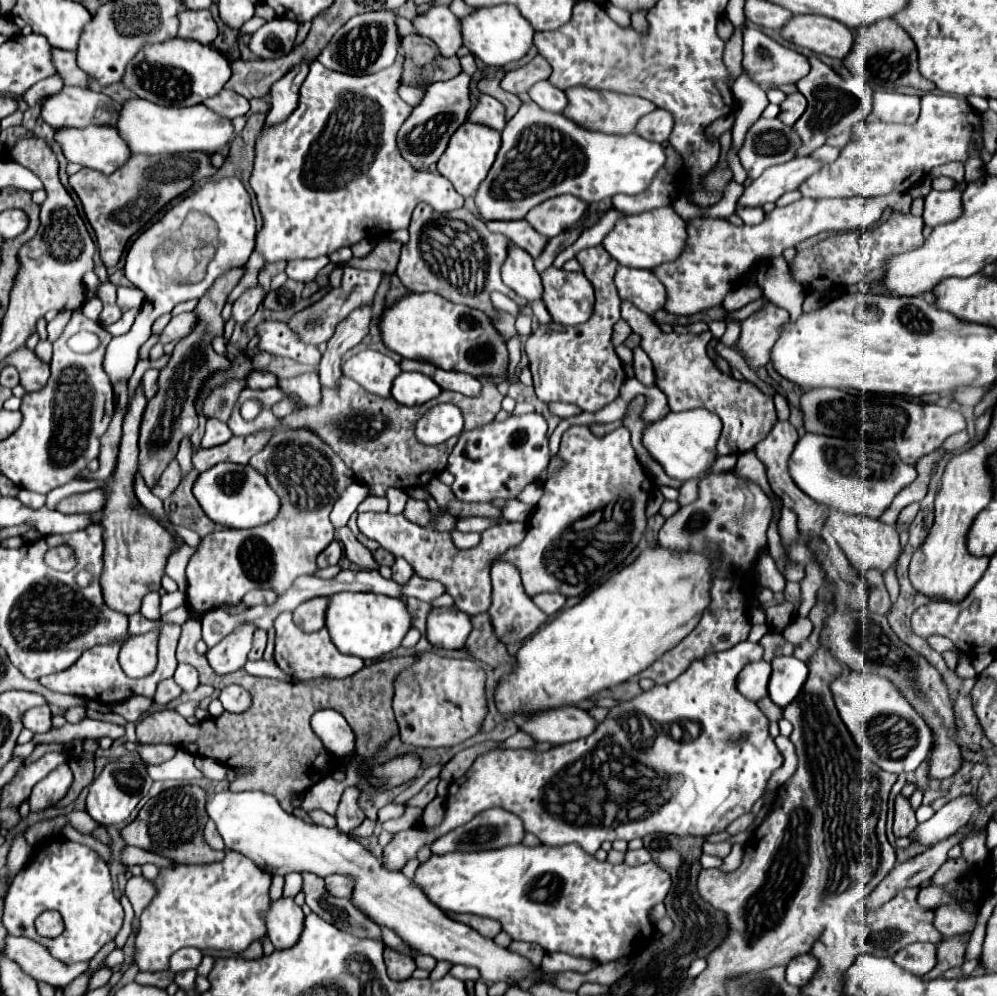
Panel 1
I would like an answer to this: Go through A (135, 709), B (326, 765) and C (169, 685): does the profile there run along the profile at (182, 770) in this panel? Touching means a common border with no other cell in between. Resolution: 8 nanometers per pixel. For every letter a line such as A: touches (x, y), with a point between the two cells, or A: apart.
A: apart
B: touches (186, 750)
C: apart

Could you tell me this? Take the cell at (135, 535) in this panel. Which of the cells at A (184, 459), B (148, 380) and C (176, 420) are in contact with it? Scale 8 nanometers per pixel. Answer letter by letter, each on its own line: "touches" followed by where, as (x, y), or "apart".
A: apart
B: touches (143, 393)
C: touches (138, 436)

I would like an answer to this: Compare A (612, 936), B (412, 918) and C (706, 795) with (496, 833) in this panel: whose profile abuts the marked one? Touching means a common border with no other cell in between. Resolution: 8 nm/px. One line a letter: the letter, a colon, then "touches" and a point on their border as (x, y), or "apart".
A: touches (476, 850)
B: apart
C: touches (479, 813)

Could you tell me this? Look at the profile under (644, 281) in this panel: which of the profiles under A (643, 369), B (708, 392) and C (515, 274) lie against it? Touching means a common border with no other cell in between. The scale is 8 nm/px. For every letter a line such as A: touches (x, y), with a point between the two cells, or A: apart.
A: apart
B: touches (637, 307)
C: apart

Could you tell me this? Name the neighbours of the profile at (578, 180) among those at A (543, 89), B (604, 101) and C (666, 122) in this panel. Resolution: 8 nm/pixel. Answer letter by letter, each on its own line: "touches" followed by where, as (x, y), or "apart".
A: touches (545, 109)
B: touches (592, 130)
C: touches (648, 139)

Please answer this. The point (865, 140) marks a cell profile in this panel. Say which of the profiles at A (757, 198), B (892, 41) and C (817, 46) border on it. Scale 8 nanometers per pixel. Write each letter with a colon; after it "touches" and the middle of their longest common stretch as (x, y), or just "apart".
A: touches (811, 176)
B: touches (928, 92)
C: apart

